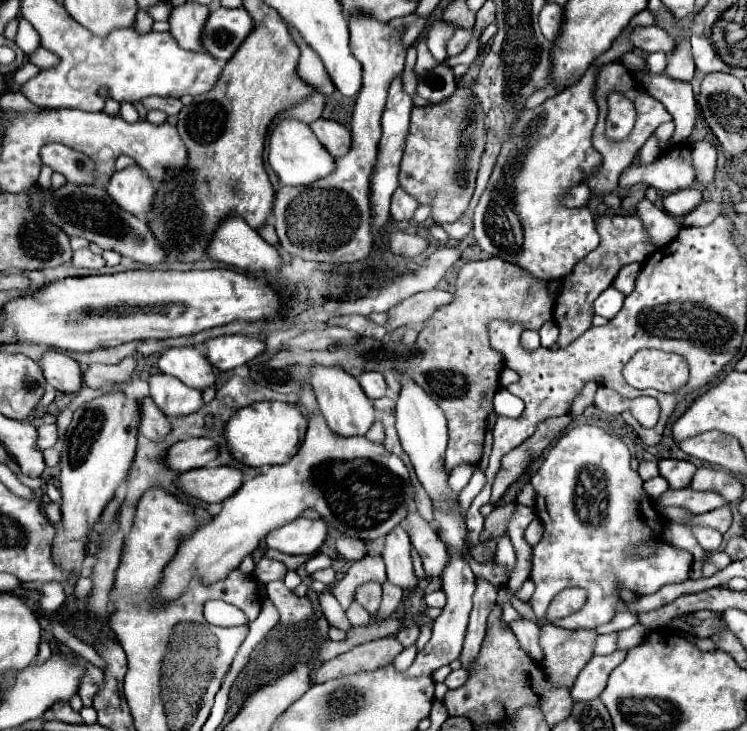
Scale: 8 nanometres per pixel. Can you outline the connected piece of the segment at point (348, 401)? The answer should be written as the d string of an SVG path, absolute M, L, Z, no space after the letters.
M313 365L311 385L313 385L313 391L317 395L319 409L321 409L331 431L335 431L343 437L365 435L369 431L369 427L375 421L375 409L353 375L349 375L345 369L339 369L339 365L333 365L333 367Z

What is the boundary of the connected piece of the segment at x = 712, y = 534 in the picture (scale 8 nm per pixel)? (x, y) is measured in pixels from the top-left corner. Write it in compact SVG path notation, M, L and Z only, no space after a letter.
M689 525L689 527L691 527L691 531L693 531L697 543L699 543L705 551L717 551L717 549L719 549L719 545L721 545L721 541L723 541L723 537L721 537L719 531L715 531L715 529L711 529L711 527L699 527L699 525Z

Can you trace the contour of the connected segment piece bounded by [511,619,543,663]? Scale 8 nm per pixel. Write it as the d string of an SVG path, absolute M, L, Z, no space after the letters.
M517 619L511 623L511 631L515 633L519 645L523 647L523 651L533 659L533 661L539 661L543 659L543 651L537 643L537 637L539 637L539 625L535 621L527 621L527 619Z

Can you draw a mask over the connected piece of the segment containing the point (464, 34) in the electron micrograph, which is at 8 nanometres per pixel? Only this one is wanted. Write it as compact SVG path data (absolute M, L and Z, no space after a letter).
M455 29L455 33L453 33L451 39L447 41L447 53L449 53L449 55L459 55L459 53L467 47L467 43L469 43L471 37L473 37L471 31Z

